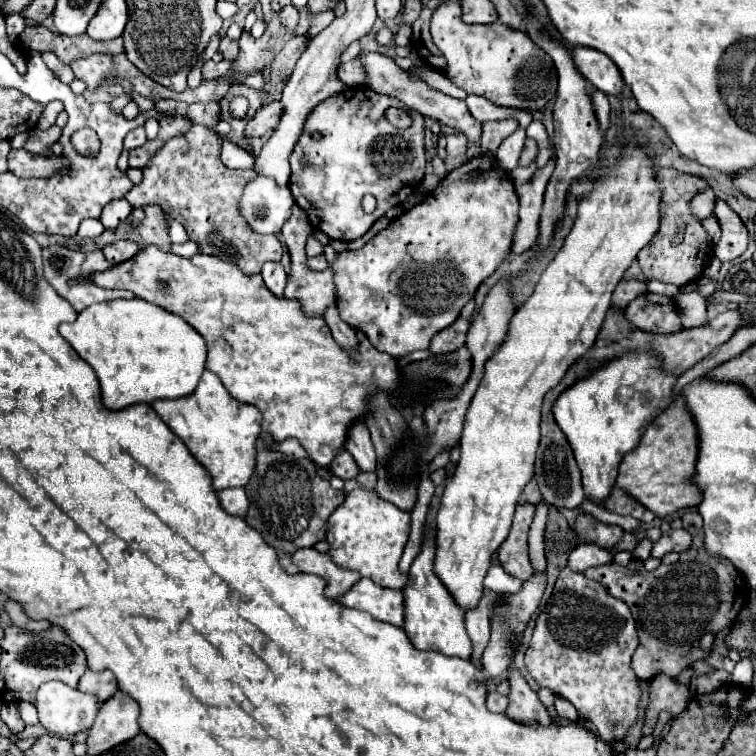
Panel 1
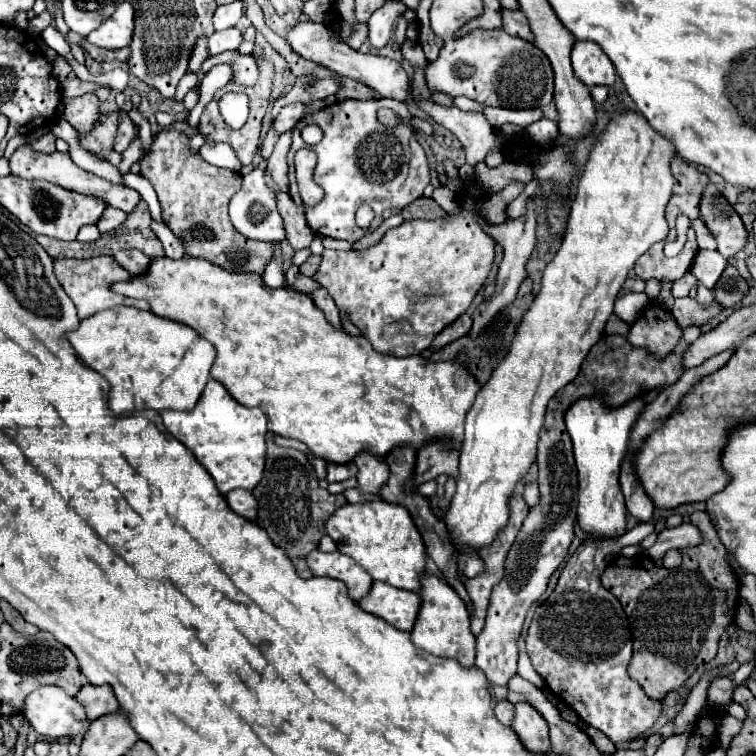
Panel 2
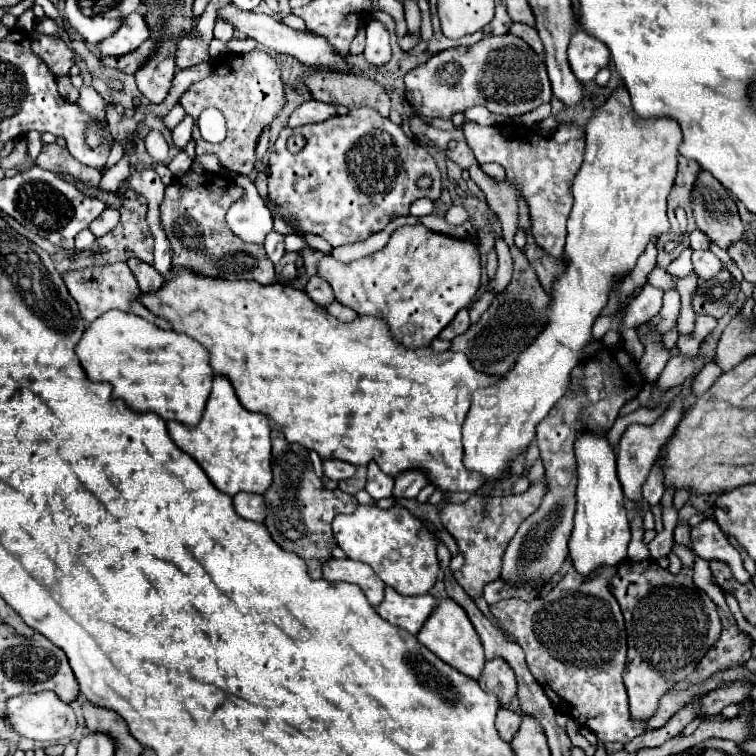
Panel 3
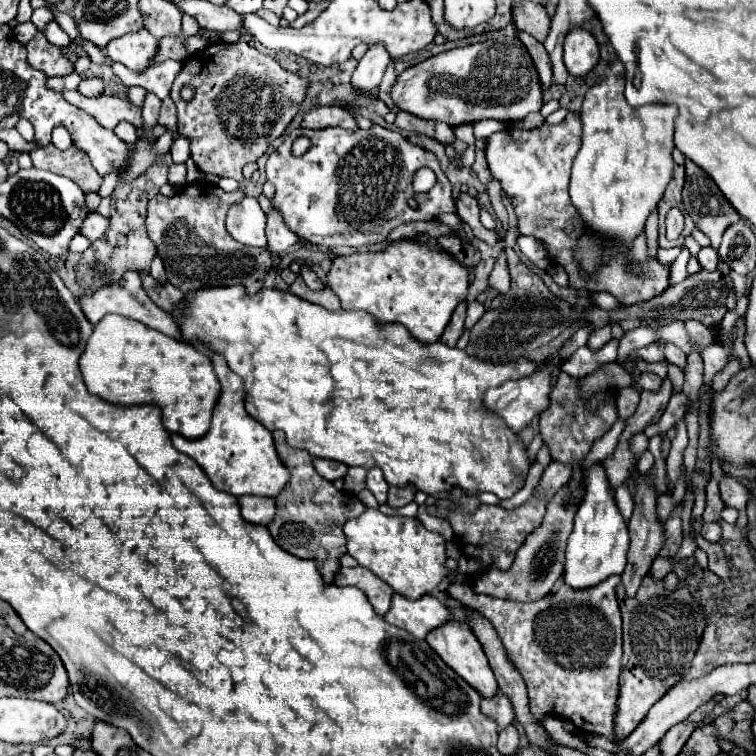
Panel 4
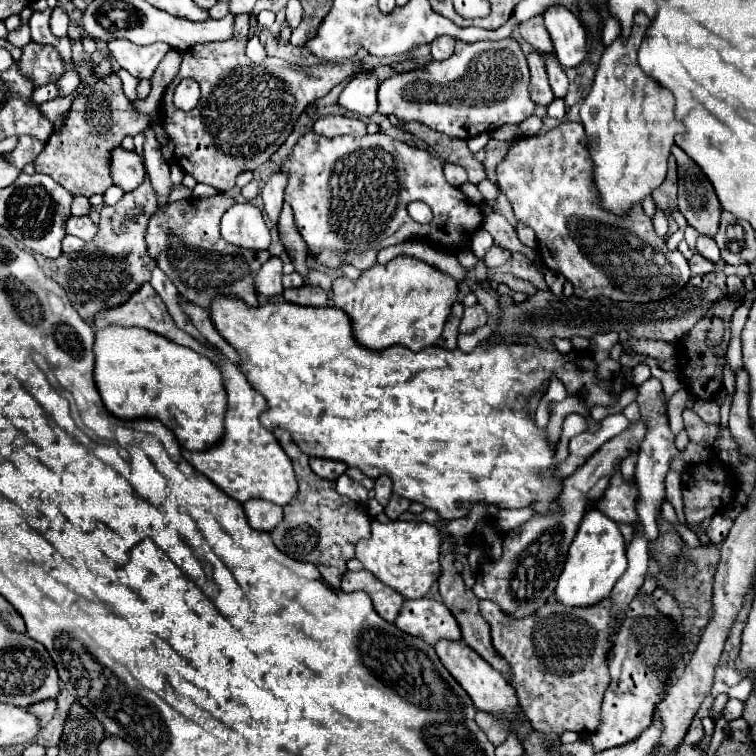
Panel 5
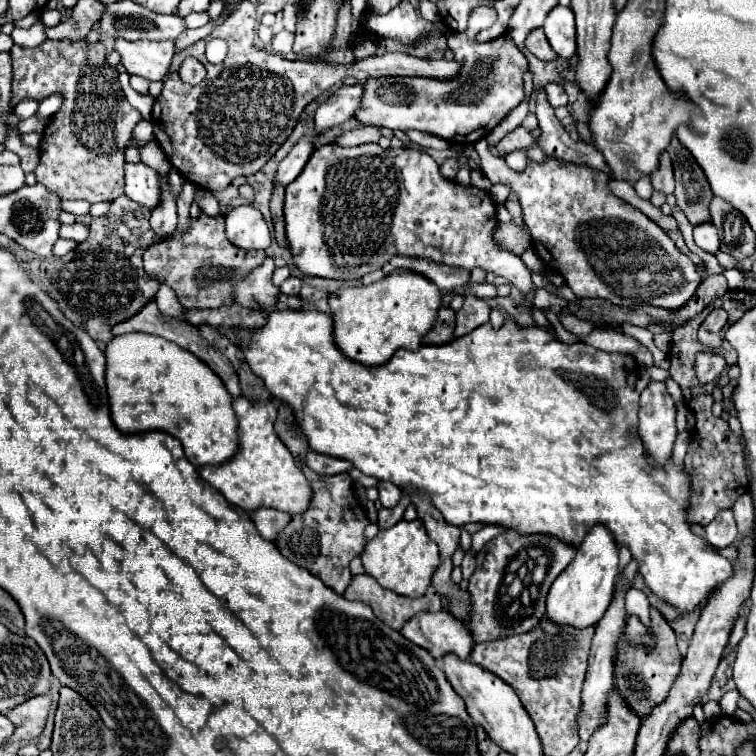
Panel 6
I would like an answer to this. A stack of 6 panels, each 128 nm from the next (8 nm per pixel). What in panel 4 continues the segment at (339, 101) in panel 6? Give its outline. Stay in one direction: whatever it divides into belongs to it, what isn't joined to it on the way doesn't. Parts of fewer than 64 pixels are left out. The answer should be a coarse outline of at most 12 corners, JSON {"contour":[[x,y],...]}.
{"contour":[[372,44],[352,74],[354,88],[378,94],[392,58]]}

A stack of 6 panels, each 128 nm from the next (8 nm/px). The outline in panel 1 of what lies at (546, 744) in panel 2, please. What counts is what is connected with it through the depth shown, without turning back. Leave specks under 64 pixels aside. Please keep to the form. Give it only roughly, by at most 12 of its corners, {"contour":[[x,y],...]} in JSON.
{"contour":[[508,668],[506,714],[526,724],[550,724],[548,710],[524,680]]}

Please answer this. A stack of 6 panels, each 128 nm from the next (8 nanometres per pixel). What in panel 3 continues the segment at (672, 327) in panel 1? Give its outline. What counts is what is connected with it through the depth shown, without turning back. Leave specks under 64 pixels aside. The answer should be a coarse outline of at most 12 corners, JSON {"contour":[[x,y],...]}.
{"contour":[[650,324],[638,326],[644,346],[640,372],[648,382],[658,380],[670,350]]}

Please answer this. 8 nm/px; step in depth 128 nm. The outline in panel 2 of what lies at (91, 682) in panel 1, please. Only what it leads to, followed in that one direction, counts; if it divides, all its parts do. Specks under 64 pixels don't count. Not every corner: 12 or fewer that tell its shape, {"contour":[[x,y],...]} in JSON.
{"contour":[[84,684],[76,696],[90,720],[118,710],[108,684]]}

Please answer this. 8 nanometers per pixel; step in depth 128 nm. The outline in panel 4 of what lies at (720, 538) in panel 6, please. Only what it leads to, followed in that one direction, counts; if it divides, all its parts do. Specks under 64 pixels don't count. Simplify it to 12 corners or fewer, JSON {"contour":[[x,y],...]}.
{"contour":[[702,524],[702,538],[718,542],[722,534],[720,524]]}

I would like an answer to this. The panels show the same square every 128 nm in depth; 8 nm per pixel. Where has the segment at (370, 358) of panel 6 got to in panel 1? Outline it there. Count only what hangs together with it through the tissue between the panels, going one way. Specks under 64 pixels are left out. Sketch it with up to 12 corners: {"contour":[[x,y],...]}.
{"contour":[[476,156],[334,270],[344,322],[426,350],[510,254],[518,196]]}

